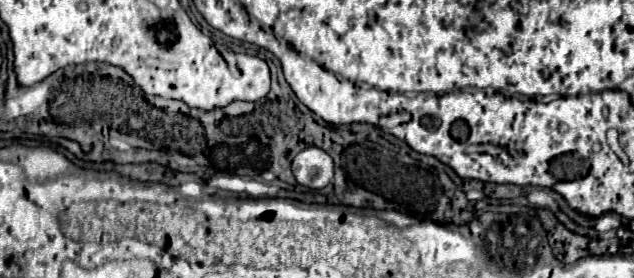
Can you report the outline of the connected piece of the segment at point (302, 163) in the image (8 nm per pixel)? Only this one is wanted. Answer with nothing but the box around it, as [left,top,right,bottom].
[293,146,333,190]

